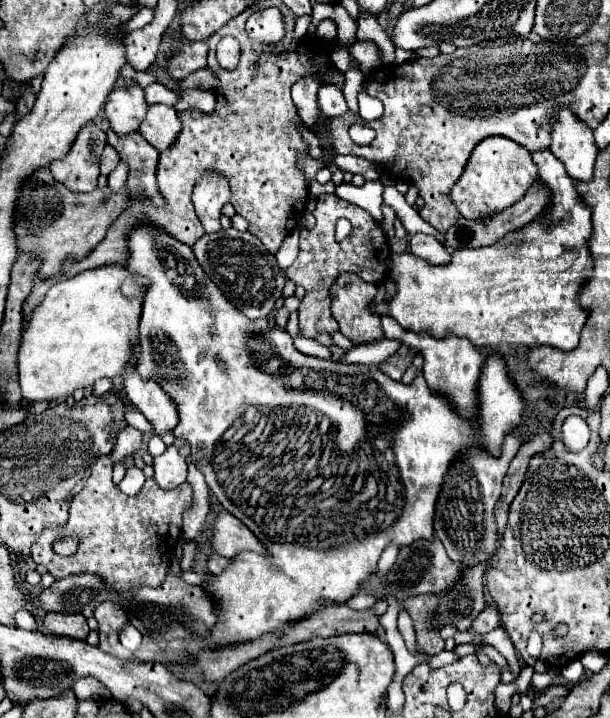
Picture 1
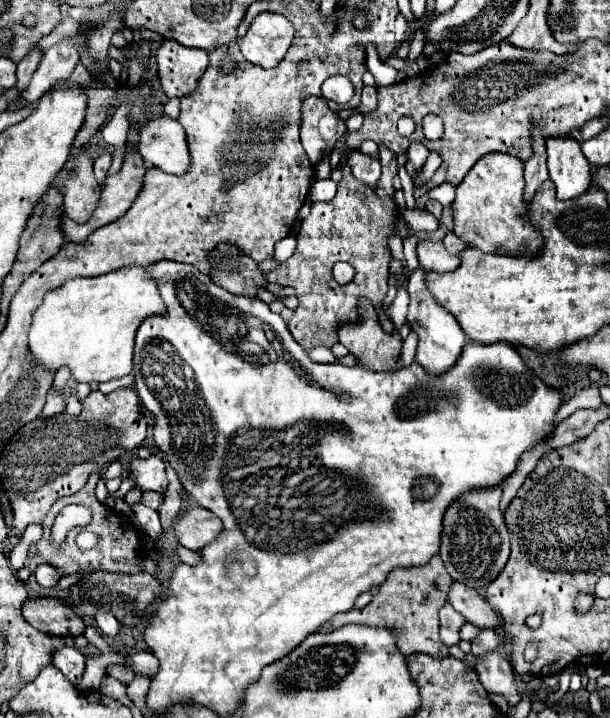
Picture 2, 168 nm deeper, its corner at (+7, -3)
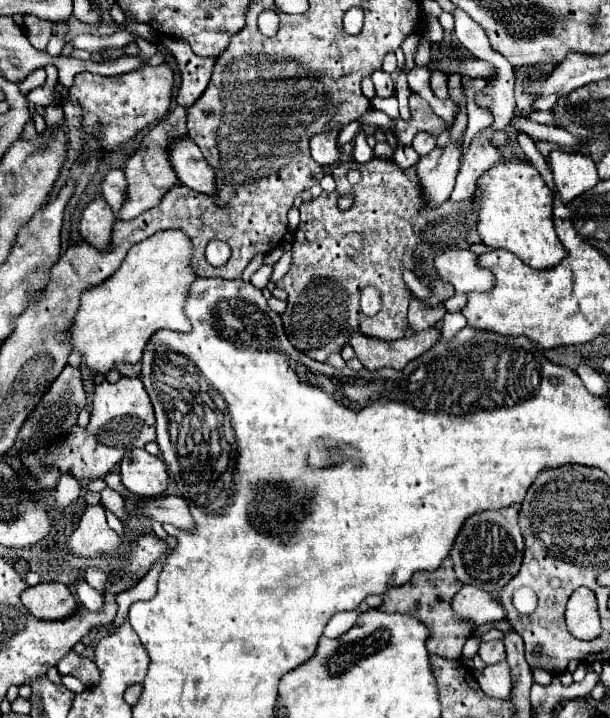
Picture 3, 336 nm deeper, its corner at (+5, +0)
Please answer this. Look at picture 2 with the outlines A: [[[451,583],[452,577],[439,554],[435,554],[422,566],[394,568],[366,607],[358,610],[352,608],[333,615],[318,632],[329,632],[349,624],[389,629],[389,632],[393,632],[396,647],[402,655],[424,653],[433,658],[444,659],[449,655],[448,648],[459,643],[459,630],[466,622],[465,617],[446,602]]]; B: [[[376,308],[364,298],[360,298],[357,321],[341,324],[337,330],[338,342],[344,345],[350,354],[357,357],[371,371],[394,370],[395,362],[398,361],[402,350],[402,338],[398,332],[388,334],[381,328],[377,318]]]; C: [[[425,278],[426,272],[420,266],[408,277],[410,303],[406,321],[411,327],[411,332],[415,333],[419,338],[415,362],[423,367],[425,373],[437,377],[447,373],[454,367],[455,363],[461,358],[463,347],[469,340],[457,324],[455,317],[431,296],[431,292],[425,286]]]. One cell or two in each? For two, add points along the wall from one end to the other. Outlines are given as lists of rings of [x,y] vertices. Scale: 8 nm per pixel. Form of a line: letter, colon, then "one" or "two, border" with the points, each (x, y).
A: two, border (446, 602), (438, 611), (437, 616), (439, 620), (438, 635), (447, 648)
B: one
C: one

